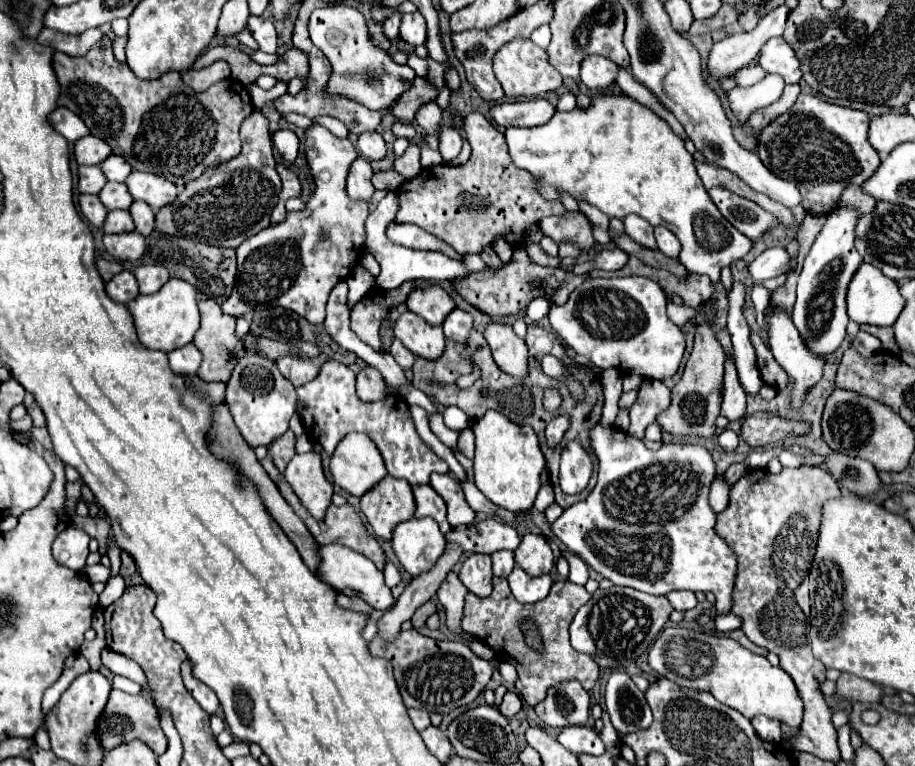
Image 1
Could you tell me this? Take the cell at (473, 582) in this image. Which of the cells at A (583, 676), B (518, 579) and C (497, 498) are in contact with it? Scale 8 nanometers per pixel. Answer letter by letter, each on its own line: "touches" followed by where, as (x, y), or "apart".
A: touches (484, 596)
B: apart
C: apart

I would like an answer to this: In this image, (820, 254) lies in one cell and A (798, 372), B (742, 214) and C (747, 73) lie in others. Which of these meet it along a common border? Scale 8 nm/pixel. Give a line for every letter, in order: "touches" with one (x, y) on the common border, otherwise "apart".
A: touches (803, 339)
B: apart
C: apart

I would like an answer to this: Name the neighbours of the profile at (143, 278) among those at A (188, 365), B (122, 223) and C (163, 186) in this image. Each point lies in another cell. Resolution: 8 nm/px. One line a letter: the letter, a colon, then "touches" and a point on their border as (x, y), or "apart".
A: apart
B: apart
C: apart

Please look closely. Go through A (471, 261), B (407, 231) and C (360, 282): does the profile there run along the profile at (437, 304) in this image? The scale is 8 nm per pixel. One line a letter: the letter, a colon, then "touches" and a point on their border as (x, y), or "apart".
A: apart
B: apart
C: apart

